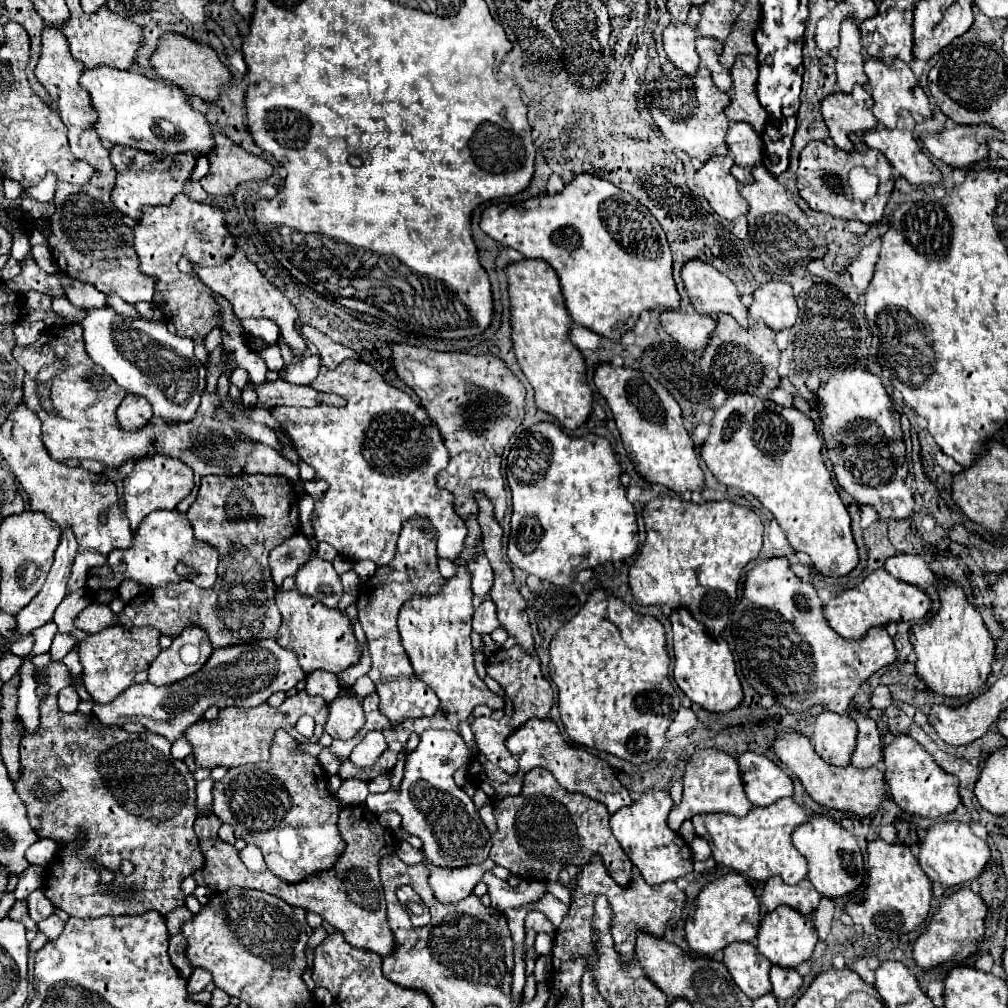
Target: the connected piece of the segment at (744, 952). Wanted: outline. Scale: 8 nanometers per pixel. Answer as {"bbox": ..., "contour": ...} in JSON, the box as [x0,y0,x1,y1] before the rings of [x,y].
{"bbox":[722,944,772,1000],"contour":[[[728,944],[728,948],[724,948],[722,952],[722,962],[726,964],[732,980],[744,994],[748,994],[754,1000],[756,996],[768,994],[772,990],[772,984],[768,980],[772,964],[768,964],[768,960],[764,960],[762,956],[760,966],[760,952],[756,952],[754,944]]]}

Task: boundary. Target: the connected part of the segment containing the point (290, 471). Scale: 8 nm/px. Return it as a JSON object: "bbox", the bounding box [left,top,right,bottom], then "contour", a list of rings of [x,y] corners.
{"bbox":[244,442,301,483],"contour":[[[254,442],[252,444],[252,454],[246,456],[244,472],[262,472],[262,474],[282,474],[288,476],[288,480],[301,483],[298,466],[282,458],[274,448]]]}

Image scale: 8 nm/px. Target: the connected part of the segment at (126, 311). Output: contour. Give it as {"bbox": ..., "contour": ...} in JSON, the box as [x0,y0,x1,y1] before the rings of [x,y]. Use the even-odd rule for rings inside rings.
{"bbox":[107,294,142,319],"contour":[[[114,294],[108,296],[107,305],[119,315],[134,319],[142,318],[133,305],[124,302],[124,300],[122,300],[119,296],[116,296]]]}

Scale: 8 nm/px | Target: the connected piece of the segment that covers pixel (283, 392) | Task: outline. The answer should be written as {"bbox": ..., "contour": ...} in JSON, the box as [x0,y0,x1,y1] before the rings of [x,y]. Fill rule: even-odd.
{"bbox":[248,378,344,408],"contour":[[[282,378],[276,382],[262,382],[262,384],[248,384],[258,394],[258,406],[274,408],[278,404],[286,406],[316,406],[316,404],[334,404],[344,406],[344,400],[336,394],[324,394],[308,386],[296,386]]]}

